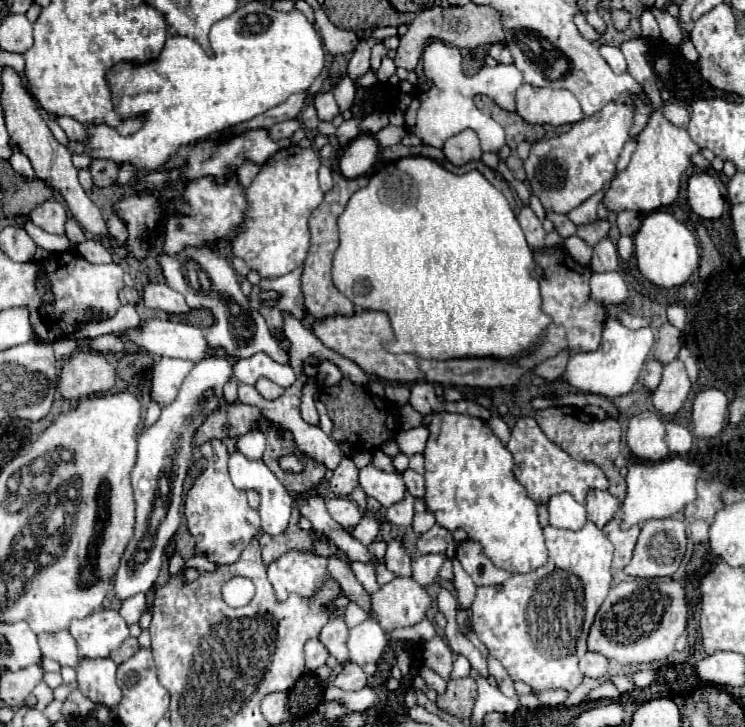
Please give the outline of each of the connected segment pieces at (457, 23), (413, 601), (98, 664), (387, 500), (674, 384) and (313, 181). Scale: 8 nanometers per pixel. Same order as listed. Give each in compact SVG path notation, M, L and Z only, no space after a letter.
M466 3L462 7L432 7L424 9L416 15L416 19L410 23L408 33L400 39L394 63L398 67L404 67L406 71L412 71L422 57L424 45L432 39L440 39L444 43L456 45L460 49L468 49L470 53L476 51L480 45L492 45L492 43L502 43L504 41L504 31L500 25L500 13L492 7L480 7L474 3Z
M394 577L372 595L372 611L384 631L420 623L430 605L430 593L412 577Z
M84 657L80 659L76 673L80 691L94 703L102 703L114 709L122 699L122 691L116 685L116 663L110 657Z
M374 465L360 469L360 487L368 497L374 497L382 507L390 507L404 499L404 479L398 473L386 473Z
M674 359L672 363L664 365L662 383L652 393L654 407L662 415L674 415L684 405L690 389L692 381L686 373L684 363L680 359Z
M290 145L280 149L274 157L270 157L260 173L254 177L252 185L246 189L248 211L246 211L246 227L244 231L232 239L232 253L246 261L246 265L256 271L260 277L280 277L290 273L294 267L300 267L310 249L310 231L308 217L312 209L316 209L322 201L322 189L318 185L318 167L320 155L314 149L302 149L298 145Z

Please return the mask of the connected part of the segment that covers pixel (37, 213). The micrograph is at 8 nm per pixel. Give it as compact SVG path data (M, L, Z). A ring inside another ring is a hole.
M50 199L42 205L38 205L32 213L30 213L30 219L34 225L42 227L44 231L48 233L56 233L56 235L64 235L64 225L66 225L66 219L68 219L68 213L66 213L66 207L56 201L56 199Z

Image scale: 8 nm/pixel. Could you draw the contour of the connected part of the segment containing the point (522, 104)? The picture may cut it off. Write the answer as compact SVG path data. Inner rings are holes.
M522 85L516 93L516 113L530 125L566 125L584 117L568 89Z

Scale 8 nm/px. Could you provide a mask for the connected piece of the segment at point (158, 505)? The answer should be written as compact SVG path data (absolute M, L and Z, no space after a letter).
M208 357L192 367L178 397L162 409L160 419L138 437L138 461L132 469L132 489L136 501L134 539L128 543L118 573L114 577L114 597L124 601L136 593L146 593L160 571L164 547L180 525L180 503L184 477L190 467L194 443L192 435L202 421L218 407L222 387L232 379L232 361Z

